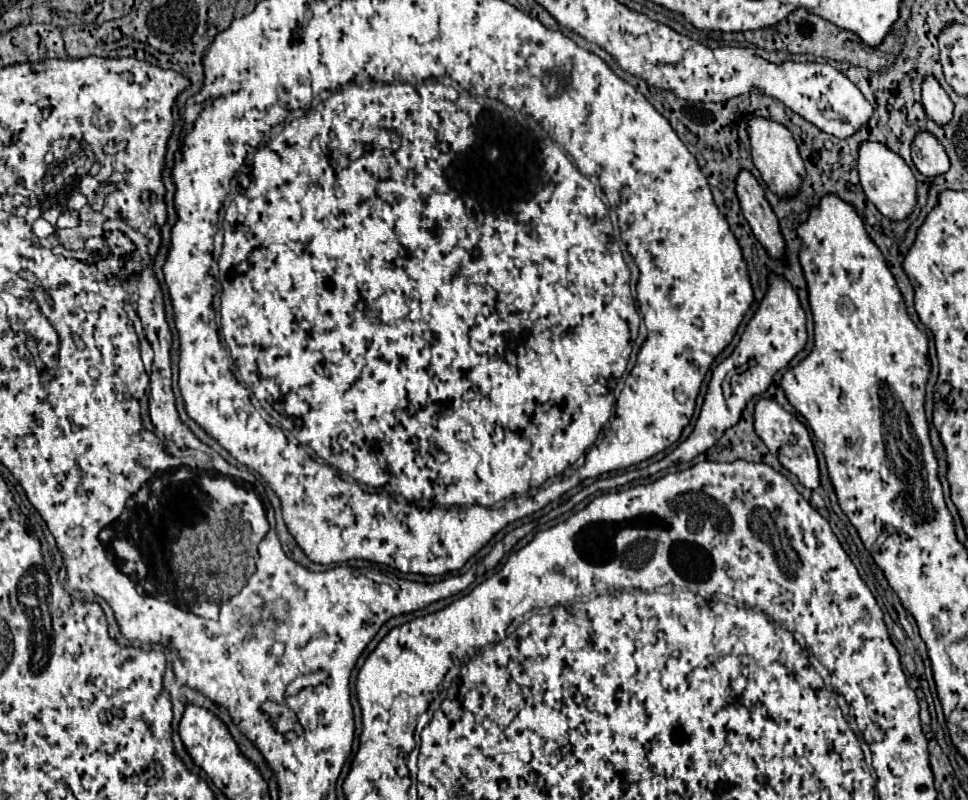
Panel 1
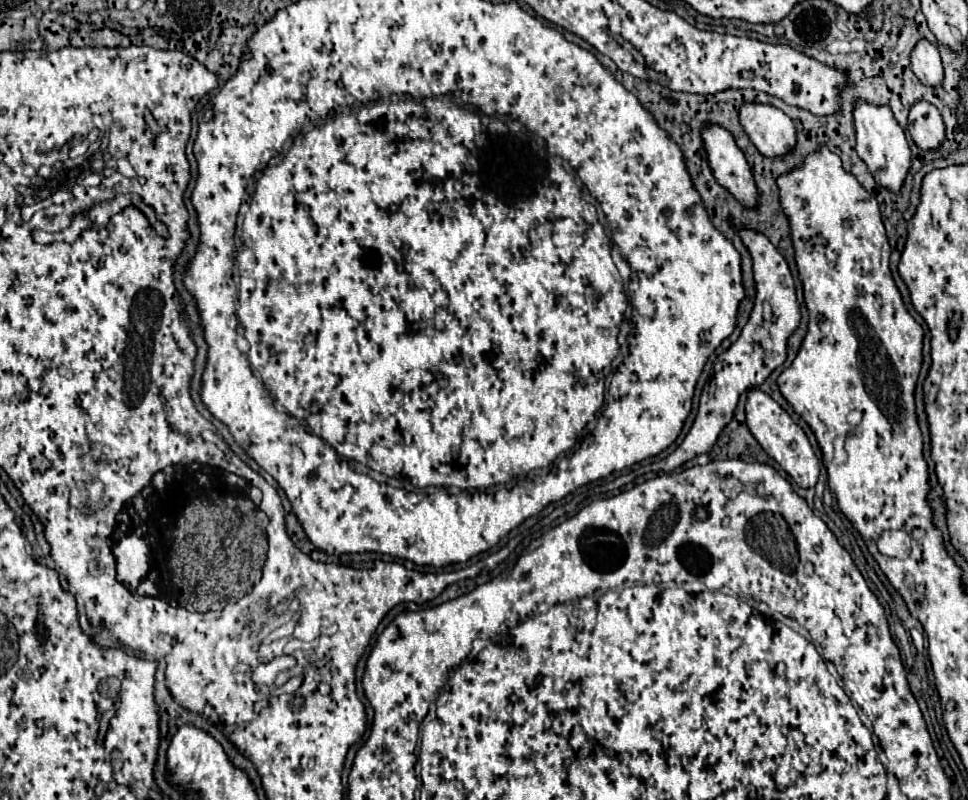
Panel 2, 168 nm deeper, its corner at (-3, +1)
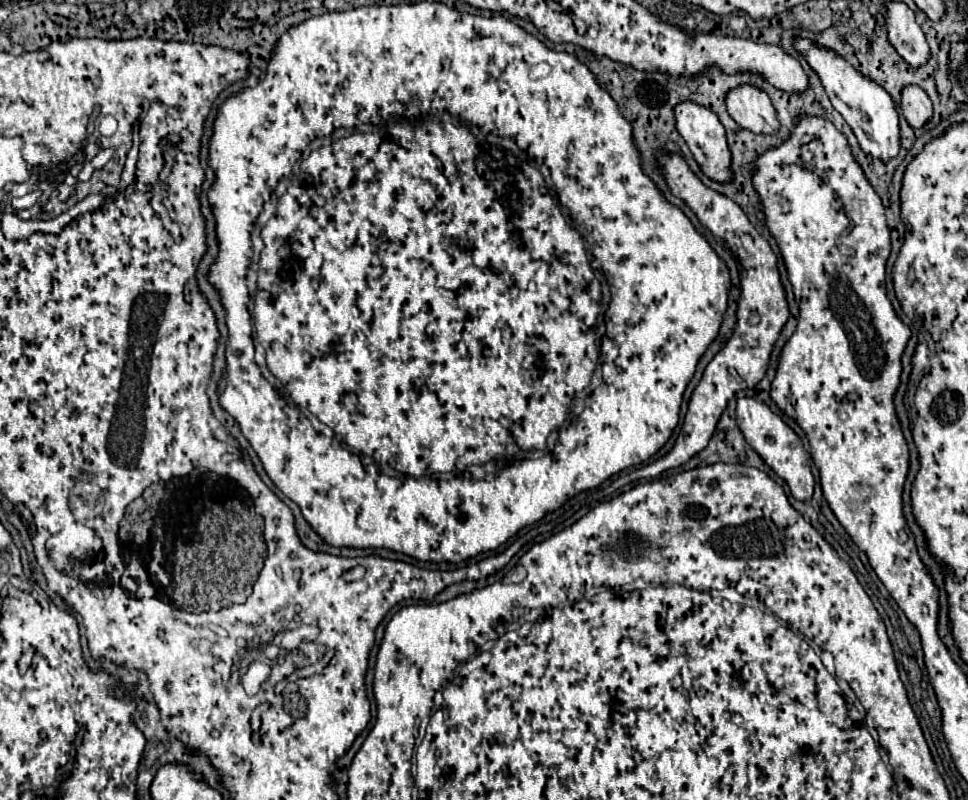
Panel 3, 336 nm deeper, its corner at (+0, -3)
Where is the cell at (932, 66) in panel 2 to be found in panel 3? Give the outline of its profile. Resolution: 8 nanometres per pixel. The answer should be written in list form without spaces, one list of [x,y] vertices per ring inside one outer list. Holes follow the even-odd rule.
[[[890,1],[886,7],[886,31],[894,49],[912,65],[920,67],[928,61],[930,49],[916,21],[916,13],[902,1]]]

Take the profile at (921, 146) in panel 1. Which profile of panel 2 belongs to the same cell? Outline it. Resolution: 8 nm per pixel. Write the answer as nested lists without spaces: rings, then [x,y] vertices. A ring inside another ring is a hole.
[[[927,101],[915,103],[909,113],[909,133],[921,151],[939,149],[945,141],[945,125],[939,111]]]

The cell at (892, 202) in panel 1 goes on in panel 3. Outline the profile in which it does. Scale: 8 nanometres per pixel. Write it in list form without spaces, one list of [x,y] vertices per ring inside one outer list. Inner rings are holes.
[[[794,37],[792,41],[794,49],[806,57],[812,71],[820,77],[834,109],[846,119],[846,123],[856,133],[860,147],[870,153],[872,157],[880,157],[882,161],[888,161],[890,157],[898,155],[900,149],[900,127],[898,127],[898,113],[894,107],[892,97],[884,91],[882,85],[874,83],[872,79],[864,77],[860,71],[856,71],[844,57],[840,57],[834,49],[820,47],[812,43],[806,37]]]

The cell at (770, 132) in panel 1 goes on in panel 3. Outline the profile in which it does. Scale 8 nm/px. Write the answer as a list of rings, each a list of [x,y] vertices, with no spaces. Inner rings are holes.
[[[738,85],[726,93],[730,117],[744,129],[756,133],[774,133],[778,129],[776,111],[768,95],[756,85]]]

